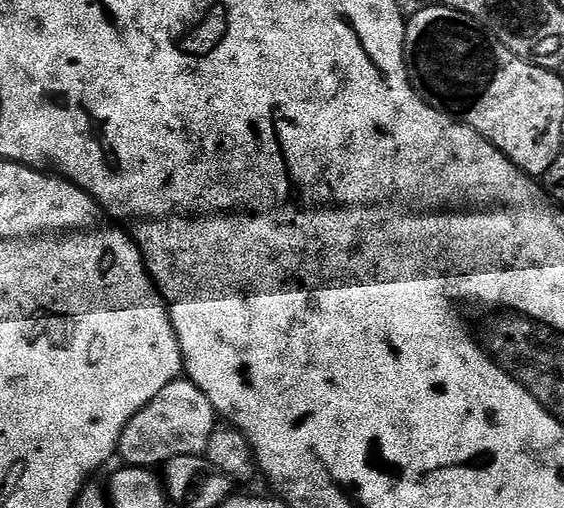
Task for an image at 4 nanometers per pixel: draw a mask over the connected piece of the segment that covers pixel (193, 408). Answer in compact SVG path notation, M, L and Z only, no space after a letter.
M182 377L163 389L123 429L117 446L122 464L130 467L160 468L175 457L204 455L211 433L219 426L216 409L188 378Z

